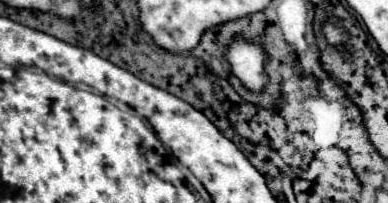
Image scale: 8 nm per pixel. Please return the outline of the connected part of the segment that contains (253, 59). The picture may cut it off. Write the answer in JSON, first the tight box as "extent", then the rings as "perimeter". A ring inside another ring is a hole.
{"extent":[224,35,270,93],"perimeter":[[[234,35],[226,45],[224,57],[230,65],[230,73],[238,77],[246,89],[254,93],[262,93],[266,89],[270,81],[266,73],[268,55],[260,43],[244,39],[242,35]]]}

